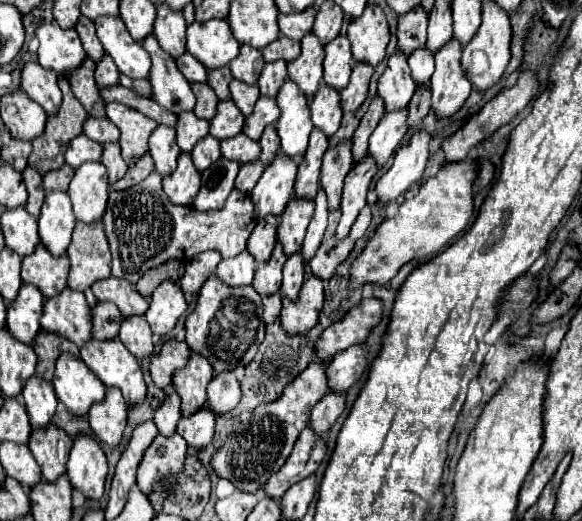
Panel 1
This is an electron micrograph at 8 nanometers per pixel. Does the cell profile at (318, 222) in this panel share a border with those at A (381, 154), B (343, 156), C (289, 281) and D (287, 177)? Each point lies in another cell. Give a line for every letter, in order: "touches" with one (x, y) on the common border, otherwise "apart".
A: apart
B: touches (326, 199)
C: touches (302, 258)
D: apart

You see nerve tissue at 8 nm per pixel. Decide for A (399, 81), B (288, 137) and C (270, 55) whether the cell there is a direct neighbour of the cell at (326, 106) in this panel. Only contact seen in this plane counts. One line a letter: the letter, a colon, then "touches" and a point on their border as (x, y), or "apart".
A: apart
B: touches (310, 115)
C: apart

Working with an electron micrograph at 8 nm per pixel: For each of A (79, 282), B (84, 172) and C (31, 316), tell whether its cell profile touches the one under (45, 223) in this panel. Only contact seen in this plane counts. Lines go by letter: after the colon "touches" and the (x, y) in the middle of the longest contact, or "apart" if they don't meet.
A: touches (71, 238)
B: touches (72, 206)
C: apart

